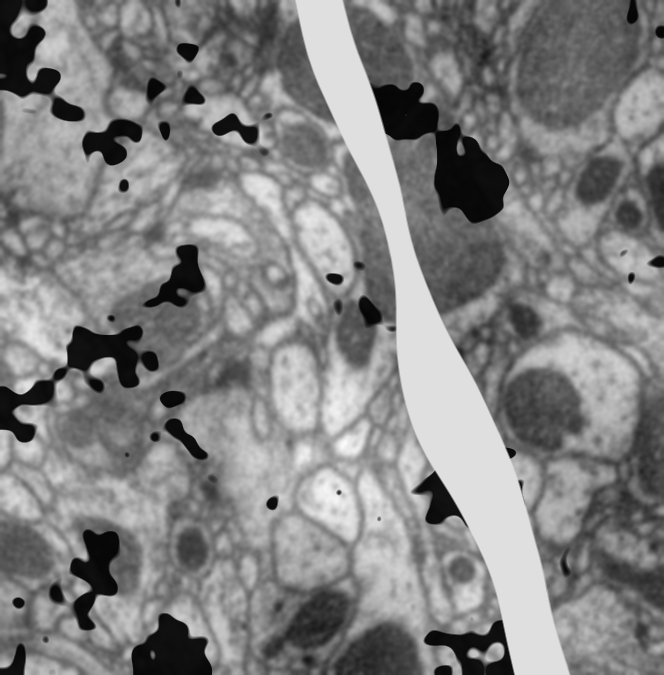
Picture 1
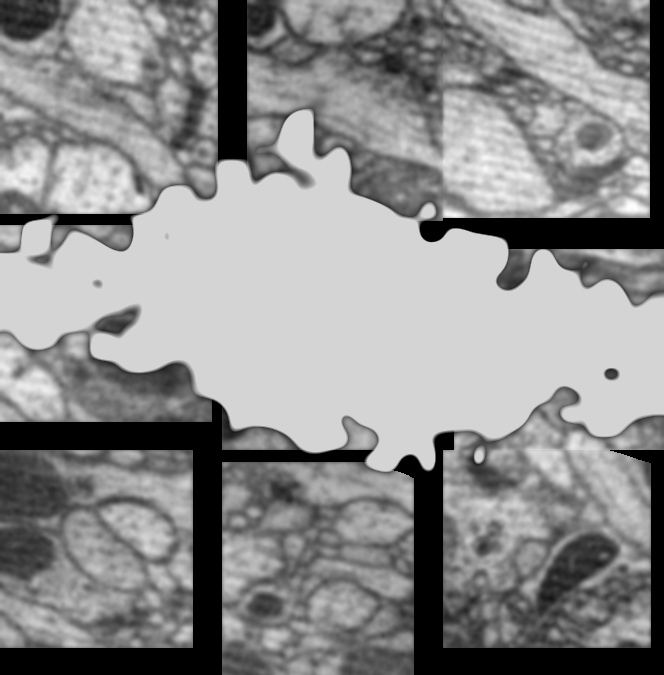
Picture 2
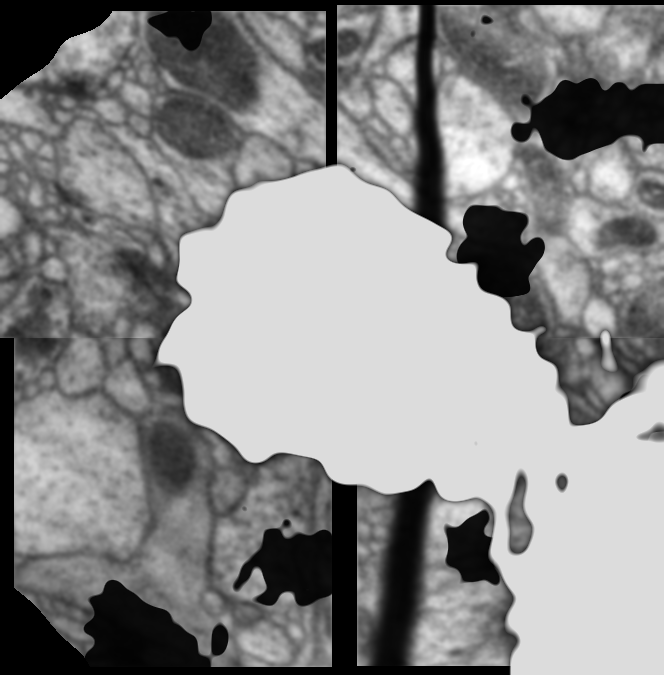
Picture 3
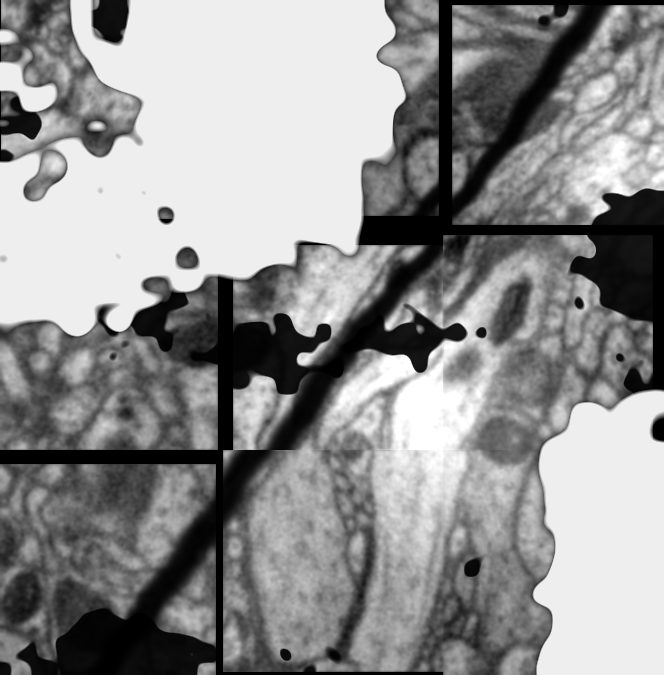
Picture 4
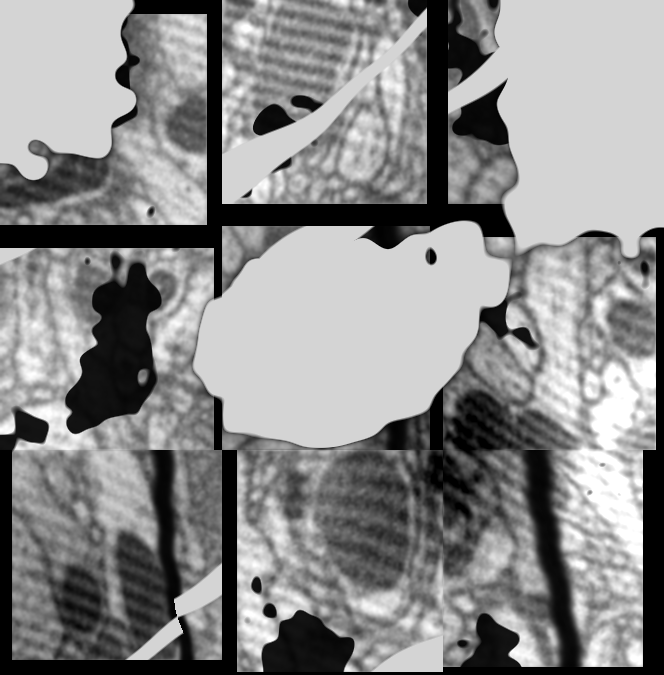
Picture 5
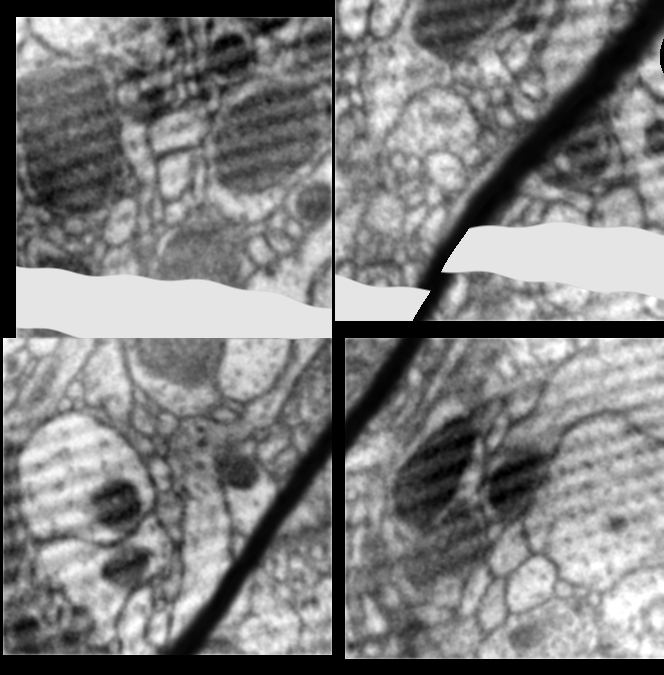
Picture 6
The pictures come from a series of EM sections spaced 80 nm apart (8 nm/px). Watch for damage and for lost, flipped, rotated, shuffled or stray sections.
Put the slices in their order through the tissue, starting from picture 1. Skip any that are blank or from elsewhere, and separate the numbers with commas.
1, 3, 6, 5, 2, 4

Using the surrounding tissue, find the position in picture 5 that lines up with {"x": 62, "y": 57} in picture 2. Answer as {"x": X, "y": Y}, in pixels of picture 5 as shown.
{"x": 153, "y": 70}

